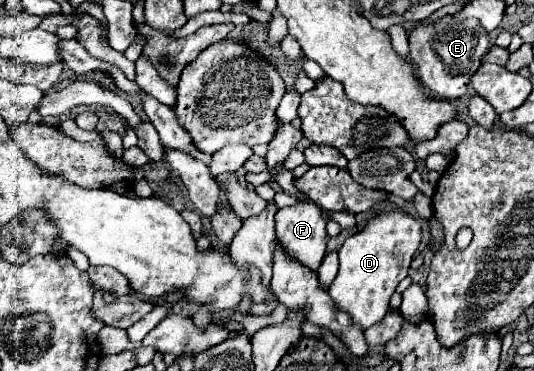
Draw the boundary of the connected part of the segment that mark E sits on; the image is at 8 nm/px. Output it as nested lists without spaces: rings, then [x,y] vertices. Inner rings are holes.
[[[443,17],[435,23],[417,27],[409,35],[409,57],[411,63],[417,65],[417,79],[431,97],[441,101],[455,101],[467,93],[471,75],[479,69],[481,59],[487,53],[487,47],[489,39],[475,19],[455,23],[449,17]]]

